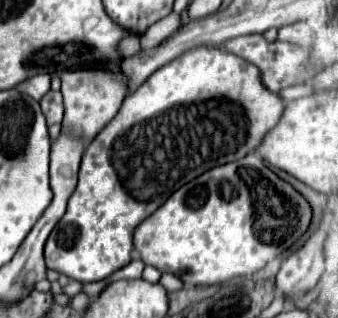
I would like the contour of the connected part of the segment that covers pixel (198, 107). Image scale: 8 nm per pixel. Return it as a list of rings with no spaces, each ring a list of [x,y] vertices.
[[[200,46],[158,68],[136,92],[124,98],[114,120],[110,120],[84,150],[78,186],[68,200],[64,218],[60,218],[44,246],[46,268],[82,284],[106,280],[112,272],[130,262],[132,232],[144,218],[160,208],[174,190],[206,170],[254,152],[264,134],[276,126],[282,112],[284,102],[278,94],[262,86],[260,70],[222,48]]]

